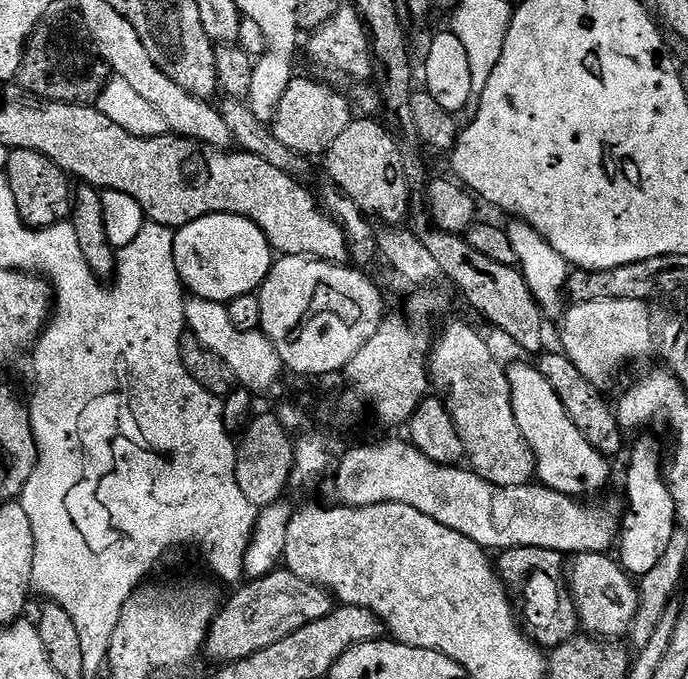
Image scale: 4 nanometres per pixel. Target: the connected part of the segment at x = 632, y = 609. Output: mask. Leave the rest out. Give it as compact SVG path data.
M582 553L570 564L572 601L580 615L580 627L585 633L600 638L620 638L631 629L636 612L640 609L640 594L633 577L611 555Z

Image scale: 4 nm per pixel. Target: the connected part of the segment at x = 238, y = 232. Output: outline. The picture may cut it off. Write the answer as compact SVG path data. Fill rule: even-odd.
M230 214L203 216L175 229L175 233L174 262L178 266L180 283L192 296L198 296L203 300L227 304L228 301L242 294L256 292L264 279L268 277L268 271L274 263L274 253L268 245L266 234L255 222L248 220L245 216L231 216Z

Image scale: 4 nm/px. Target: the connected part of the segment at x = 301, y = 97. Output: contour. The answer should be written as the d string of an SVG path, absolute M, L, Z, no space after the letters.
M297 75L290 86L286 86L286 94L282 94L282 102L276 107L276 116L271 120L270 127L282 146L290 146L290 150L305 158L320 158L353 119L352 108L342 93L335 92L328 84L319 84L316 80Z

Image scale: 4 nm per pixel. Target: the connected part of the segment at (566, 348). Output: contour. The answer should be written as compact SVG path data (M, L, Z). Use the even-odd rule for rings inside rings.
M618 298L573 303L559 321L559 347L590 383L605 386L611 382L616 364L644 360L652 351L657 351L658 336L656 332L652 333L652 316L648 307L645 301L620 301Z

